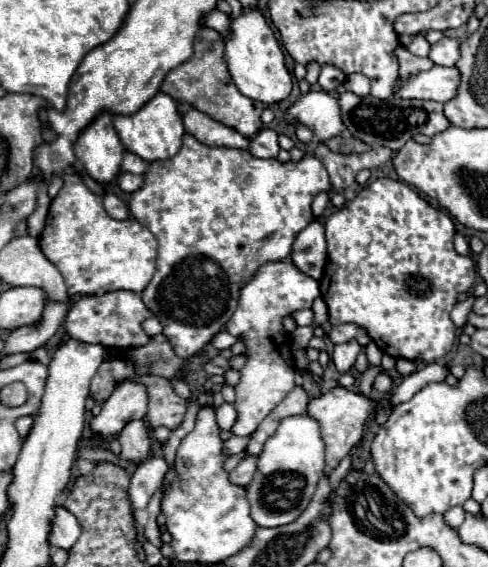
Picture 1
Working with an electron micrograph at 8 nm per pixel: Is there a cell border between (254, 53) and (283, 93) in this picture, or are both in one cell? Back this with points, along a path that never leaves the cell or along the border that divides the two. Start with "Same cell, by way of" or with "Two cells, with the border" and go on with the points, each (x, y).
Same cell, by way of (279, 93)

